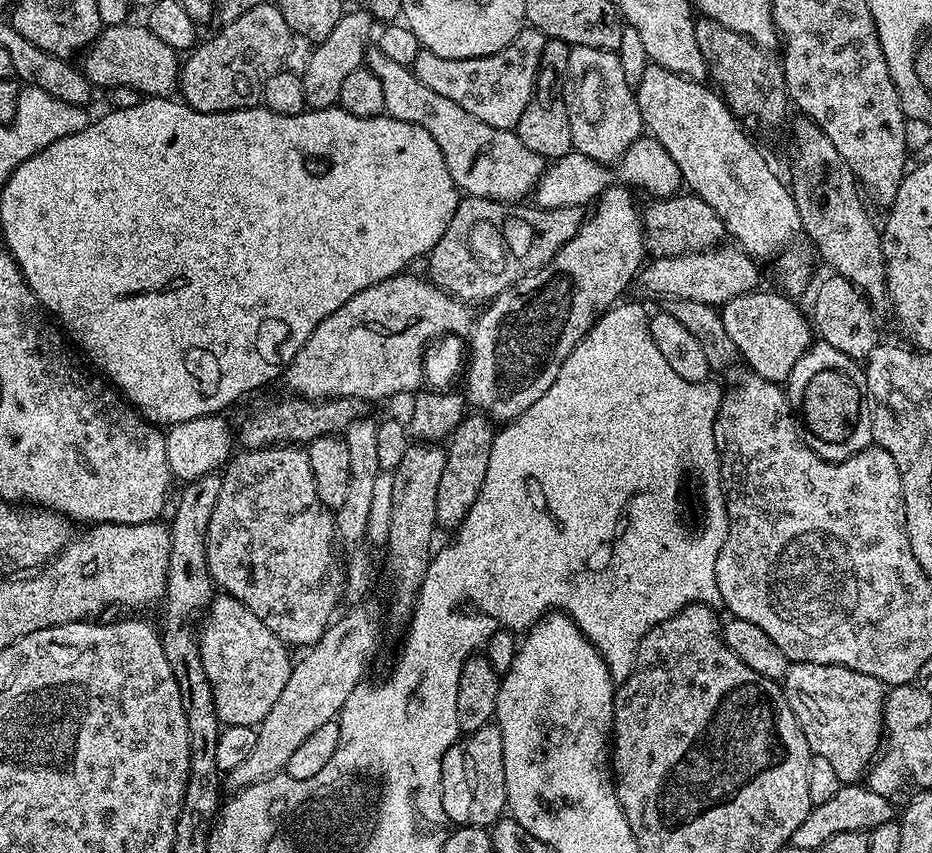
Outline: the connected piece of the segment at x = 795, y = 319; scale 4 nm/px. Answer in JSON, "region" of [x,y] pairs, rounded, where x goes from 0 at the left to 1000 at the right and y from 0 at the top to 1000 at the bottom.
{"region":[[[818,341],[797,342],[795,347],[789,347],[776,358],[779,392],[783,392],[795,419],[799,423],[803,421],[803,427],[807,430],[804,433],[810,440],[819,445],[841,448],[852,434],[852,424],[856,424],[856,420],[861,420],[863,413],[871,407],[873,385],[864,362],[862,366],[851,348],[836,341]]]}

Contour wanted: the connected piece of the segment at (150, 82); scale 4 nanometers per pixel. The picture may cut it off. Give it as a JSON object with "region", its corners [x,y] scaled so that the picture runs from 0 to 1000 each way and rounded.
{"region":[[[142,27],[118,28],[108,36],[103,50],[89,62],[90,90],[104,104],[119,106],[130,98],[144,101],[144,106],[159,115],[183,114],[185,102],[194,93],[194,67],[153,27]]]}

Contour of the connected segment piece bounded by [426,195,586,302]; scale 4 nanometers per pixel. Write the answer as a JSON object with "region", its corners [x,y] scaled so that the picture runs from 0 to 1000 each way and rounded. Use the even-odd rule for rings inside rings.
{"region":[[[499,229],[490,238],[487,251],[470,284],[465,288],[461,299],[458,301],[458,322],[464,332],[469,333],[479,342],[484,342],[490,353],[498,354],[502,347],[502,333],[515,333],[515,342],[523,349],[533,346],[532,319],[546,319],[549,326],[557,326],[567,322],[568,319],[575,319],[582,311],[588,309],[616,274],[627,264],[629,257],[628,245],[621,244],[582,244],[570,242],[565,244],[562,237],[542,237],[540,234],[528,234],[516,230]]]}

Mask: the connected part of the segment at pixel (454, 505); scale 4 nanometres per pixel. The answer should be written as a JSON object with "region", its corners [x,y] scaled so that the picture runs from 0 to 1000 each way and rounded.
{"region":[[[519,485],[499,487],[494,498],[485,505],[483,512],[485,522],[480,522],[477,551],[470,569],[469,605],[466,608],[469,615],[473,614],[476,619],[485,619],[484,621],[492,620],[494,613],[498,611],[498,604],[504,598],[504,593],[509,593],[517,574],[517,565],[521,565],[521,546],[526,546],[528,515],[532,509],[533,503],[529,494]]]}

